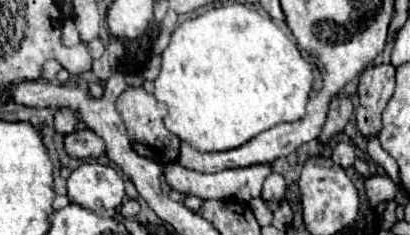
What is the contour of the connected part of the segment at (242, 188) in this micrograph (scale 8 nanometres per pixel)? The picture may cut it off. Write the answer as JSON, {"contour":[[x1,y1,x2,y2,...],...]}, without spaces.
{"contour":[[169,163,163,169,165,181,171,189,185,193,185,195,195,195,201,199,223,199,223,201,251,201,261,195,261,187,265,177,271,173,269,165,251,165,247,169,225,169,219,173,197,173,193,169,181,167,179,163]]}

